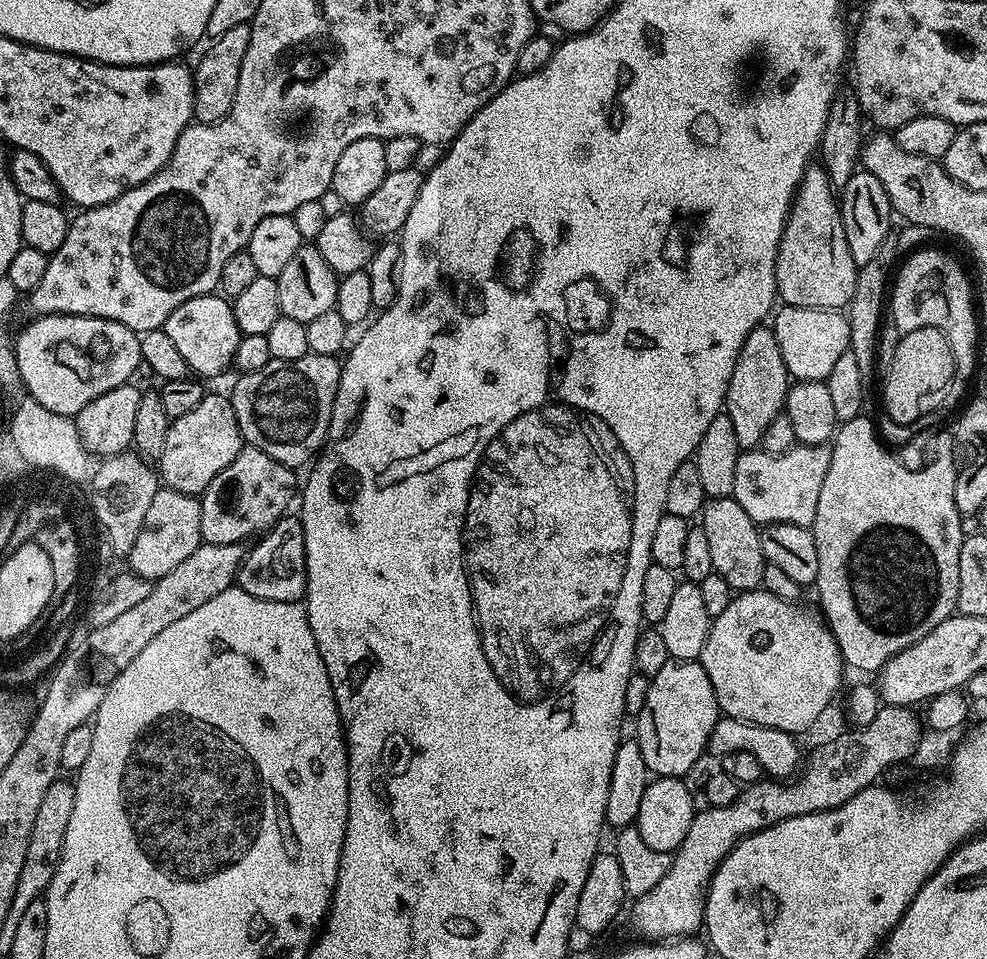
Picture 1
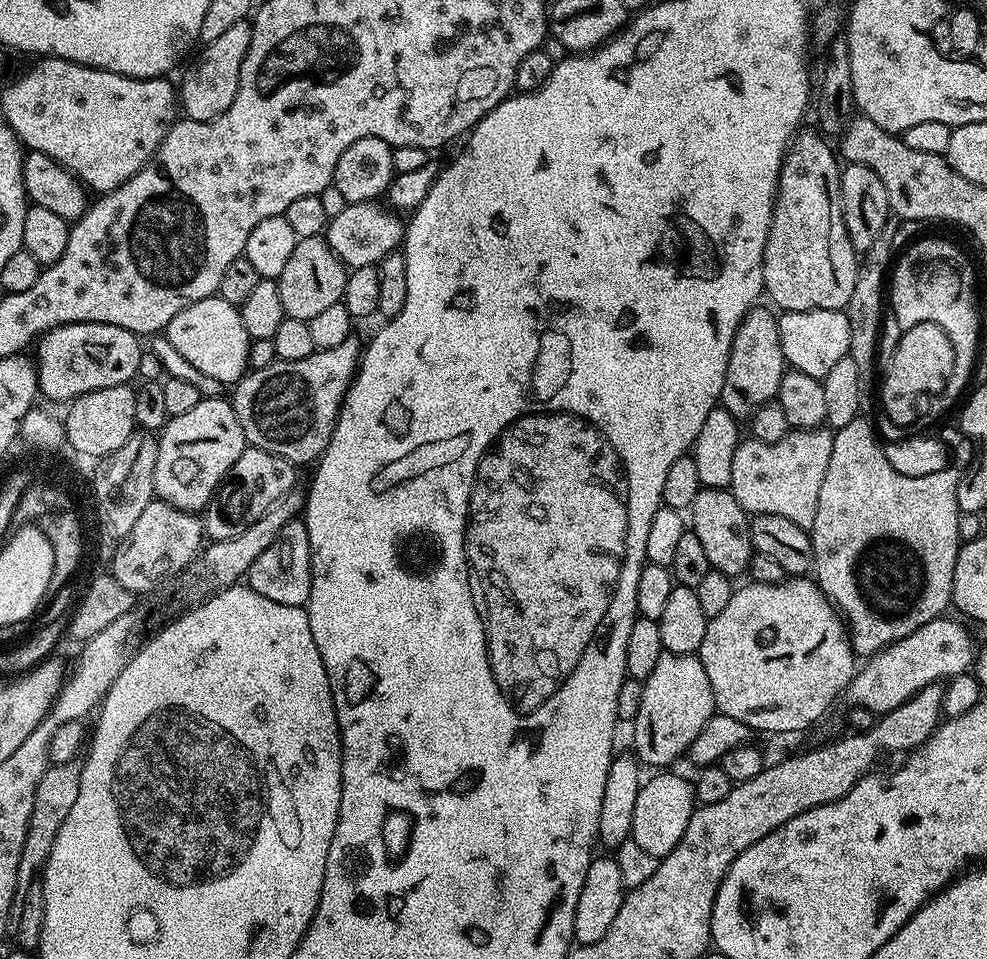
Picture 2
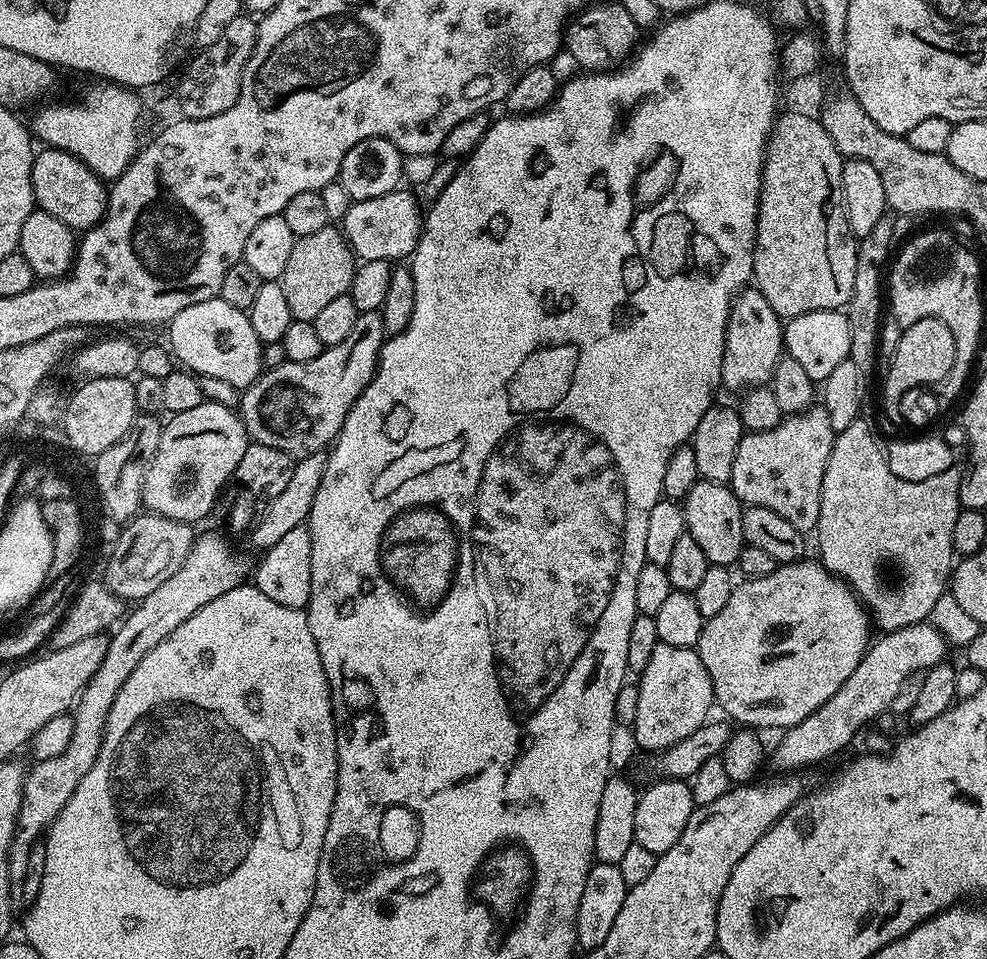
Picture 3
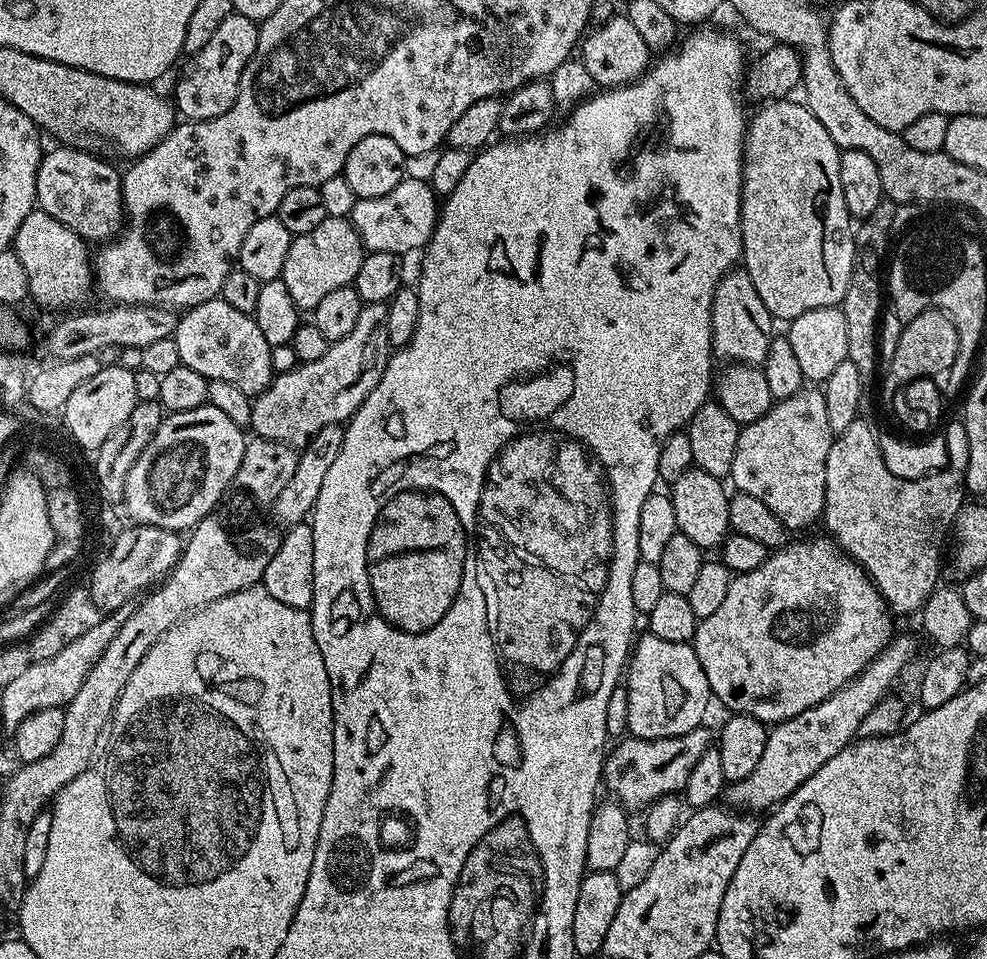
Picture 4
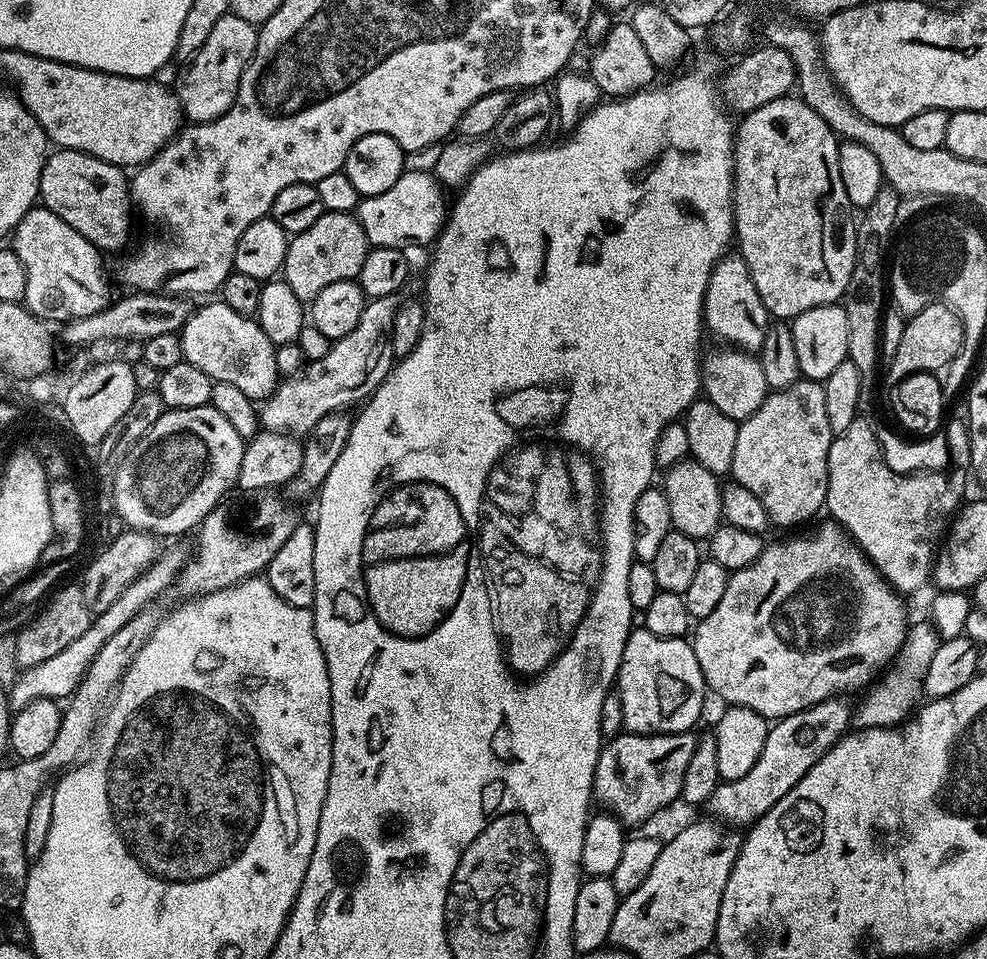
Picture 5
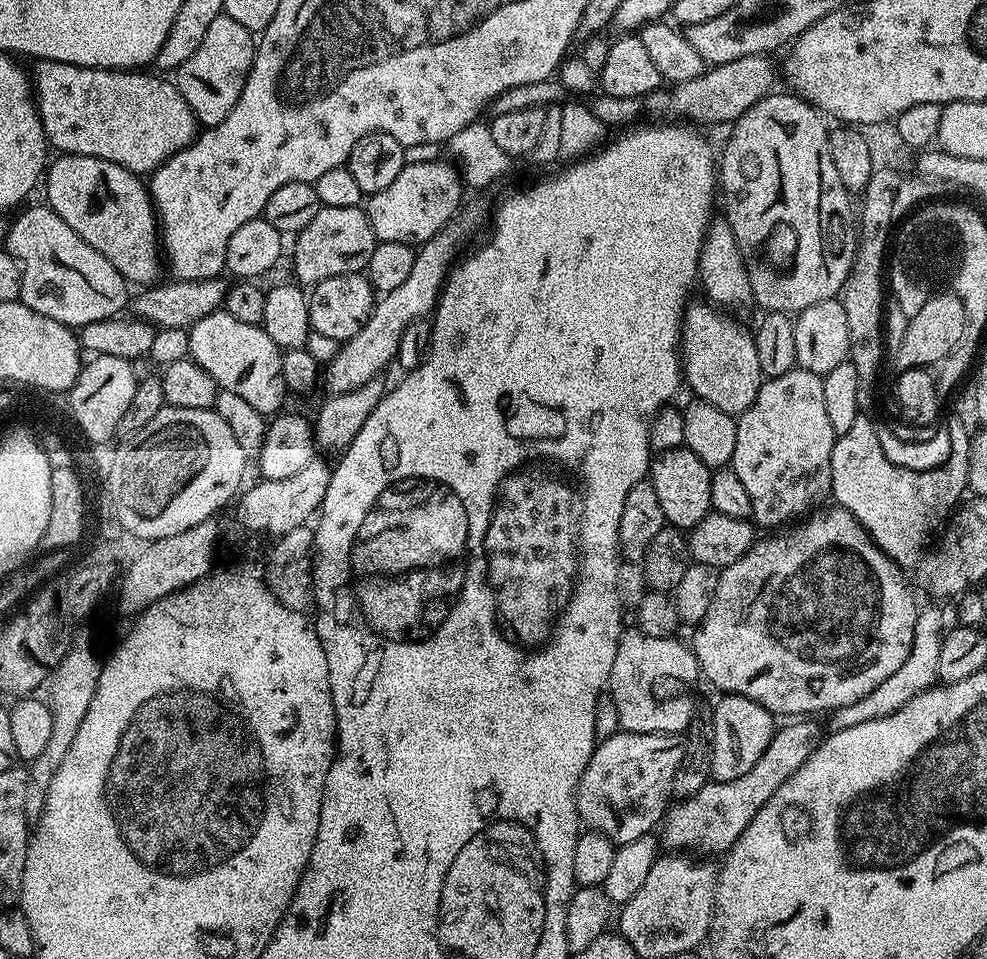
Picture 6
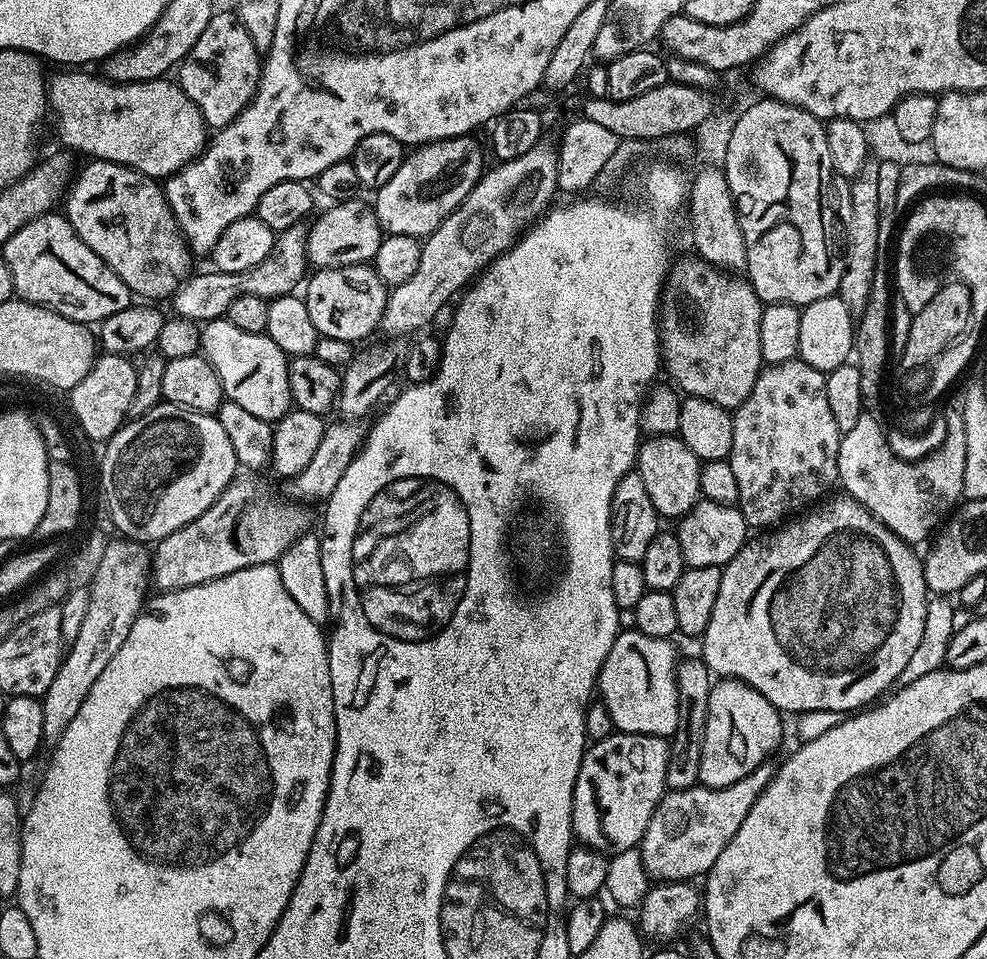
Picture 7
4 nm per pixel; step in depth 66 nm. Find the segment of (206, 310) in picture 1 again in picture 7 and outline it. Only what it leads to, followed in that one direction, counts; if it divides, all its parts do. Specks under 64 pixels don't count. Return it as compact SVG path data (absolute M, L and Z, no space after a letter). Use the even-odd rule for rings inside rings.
M226 318L210 320L200 328L199 351L214 366L225 397L242 406L247 413L269 422L281 420L294 405L288 373L289 356L265 333L238 330Z

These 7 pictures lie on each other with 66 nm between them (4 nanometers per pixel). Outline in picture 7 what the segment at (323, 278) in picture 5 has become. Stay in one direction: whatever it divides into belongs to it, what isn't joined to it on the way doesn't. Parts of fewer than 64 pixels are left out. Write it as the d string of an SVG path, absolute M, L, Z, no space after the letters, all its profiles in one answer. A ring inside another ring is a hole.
M357 198L333 203L320 217L317 215L311 221L306 254L313 269L354 266L375 261L382 239L382 229L376 217L375 207L371 203L363 204L362 200Z

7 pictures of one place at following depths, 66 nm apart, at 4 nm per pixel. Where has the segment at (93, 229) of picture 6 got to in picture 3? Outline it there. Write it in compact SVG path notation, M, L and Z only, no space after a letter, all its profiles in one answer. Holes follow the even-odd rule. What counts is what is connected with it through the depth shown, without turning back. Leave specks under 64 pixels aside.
M44 146L33 155L32 199L35 207L58 218L58 222L66 227L73 230L96 227L104 217L104 211L108 209L108 194L105 181L74 154Z

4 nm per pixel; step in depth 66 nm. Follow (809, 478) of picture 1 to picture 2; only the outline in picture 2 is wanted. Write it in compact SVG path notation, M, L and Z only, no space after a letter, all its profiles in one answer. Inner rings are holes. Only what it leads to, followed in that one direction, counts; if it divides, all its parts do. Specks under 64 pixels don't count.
M821 426L790 430L773 444L741 439L734 450L734 467L730 473L732 497L752 516L779 514L789 522L811 530L814 514L818 514L822 478L826 478L826 466L830 466L830 450L834 450L832 438L833 433Z

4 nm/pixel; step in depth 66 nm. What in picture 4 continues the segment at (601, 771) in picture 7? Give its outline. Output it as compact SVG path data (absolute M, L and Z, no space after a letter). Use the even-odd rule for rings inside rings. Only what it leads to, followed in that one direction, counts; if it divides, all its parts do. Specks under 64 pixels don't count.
M708 726L690 730L686 734L678 734L670 738L657 740L638 740L624 738L619 741L616 749L609 751L604 758L604 774L602 784L609 788L611 795L625 809L647 809L649 805L664 796L679 793L686 786L686 778L690 778L690 770L694 770L698 758L713 743L714 732Z

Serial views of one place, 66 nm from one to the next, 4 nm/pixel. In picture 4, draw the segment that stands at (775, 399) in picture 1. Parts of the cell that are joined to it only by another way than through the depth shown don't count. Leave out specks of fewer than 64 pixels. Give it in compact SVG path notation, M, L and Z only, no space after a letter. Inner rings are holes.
M727 272L718 282L712 299L712 351L715 359L733 364L763 365L774 335L772 324L774 318L770 310L766 310L762 298L758 298L758 290L754 290L754 282L750 282L747 272Z

